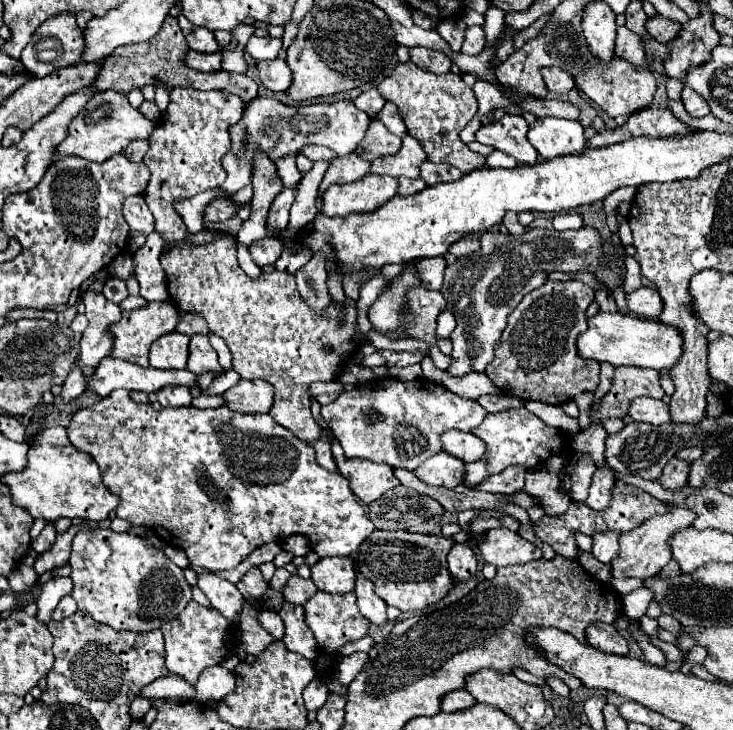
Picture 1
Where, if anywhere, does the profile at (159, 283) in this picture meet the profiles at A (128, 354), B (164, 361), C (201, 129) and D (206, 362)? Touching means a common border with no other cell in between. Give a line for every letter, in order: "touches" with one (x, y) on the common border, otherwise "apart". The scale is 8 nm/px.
A: touches (158, 299)
B: apart
C: touches (161, 236)
D: apart

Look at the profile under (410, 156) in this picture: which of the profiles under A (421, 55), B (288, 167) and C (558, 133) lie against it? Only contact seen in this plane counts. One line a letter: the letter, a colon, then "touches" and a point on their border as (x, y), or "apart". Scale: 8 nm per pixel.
A: apart
B: apart
C: apart

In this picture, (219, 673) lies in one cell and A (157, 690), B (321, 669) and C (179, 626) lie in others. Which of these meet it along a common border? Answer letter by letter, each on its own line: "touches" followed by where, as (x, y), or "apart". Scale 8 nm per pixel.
A: touches (195, 691)
B: apart
C: touches (203, 669)

